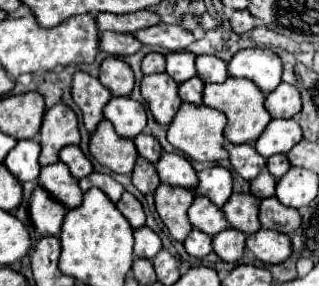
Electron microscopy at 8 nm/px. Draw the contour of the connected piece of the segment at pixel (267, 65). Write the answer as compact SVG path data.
M242 49L228 63L228 73L254 81L266 95L282 81L282 61L272 49Z

